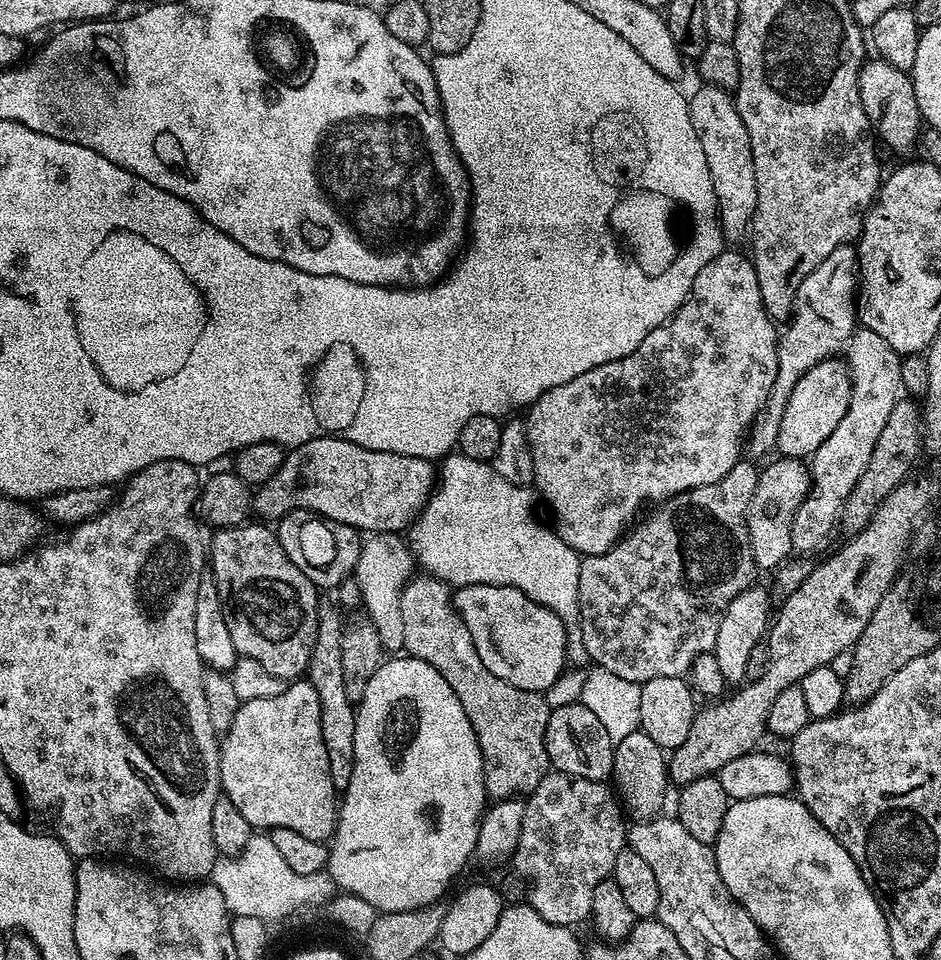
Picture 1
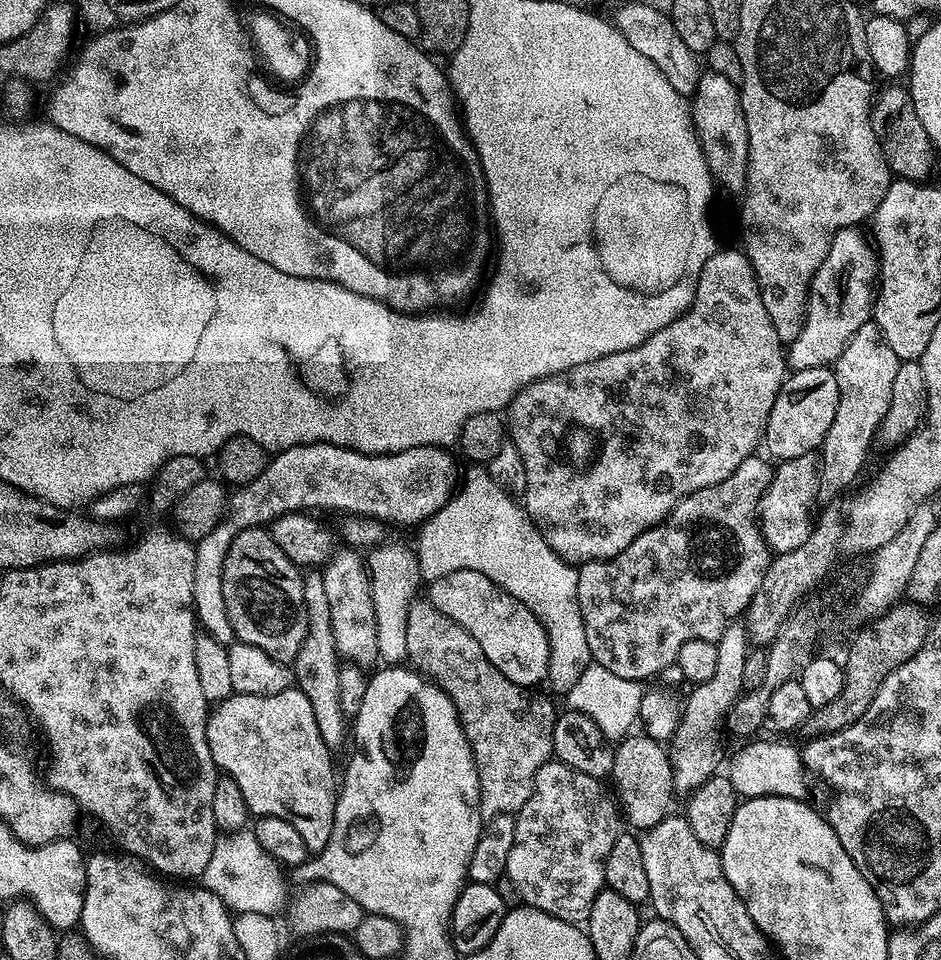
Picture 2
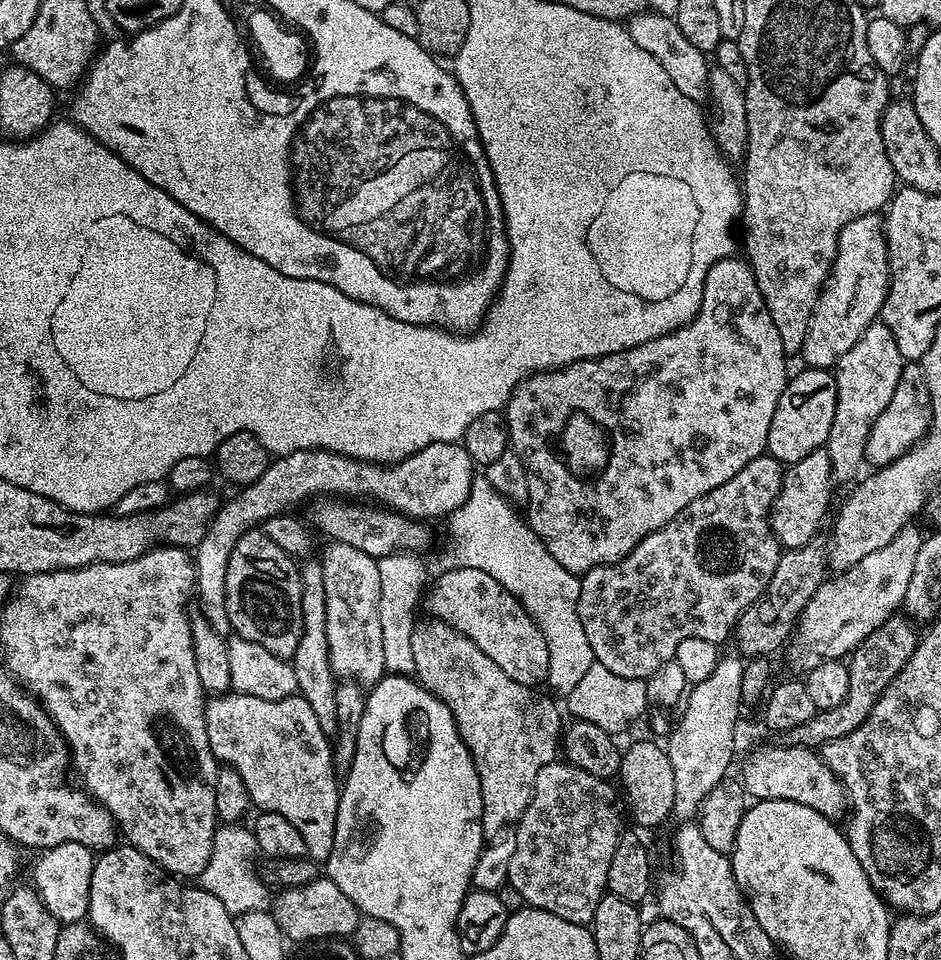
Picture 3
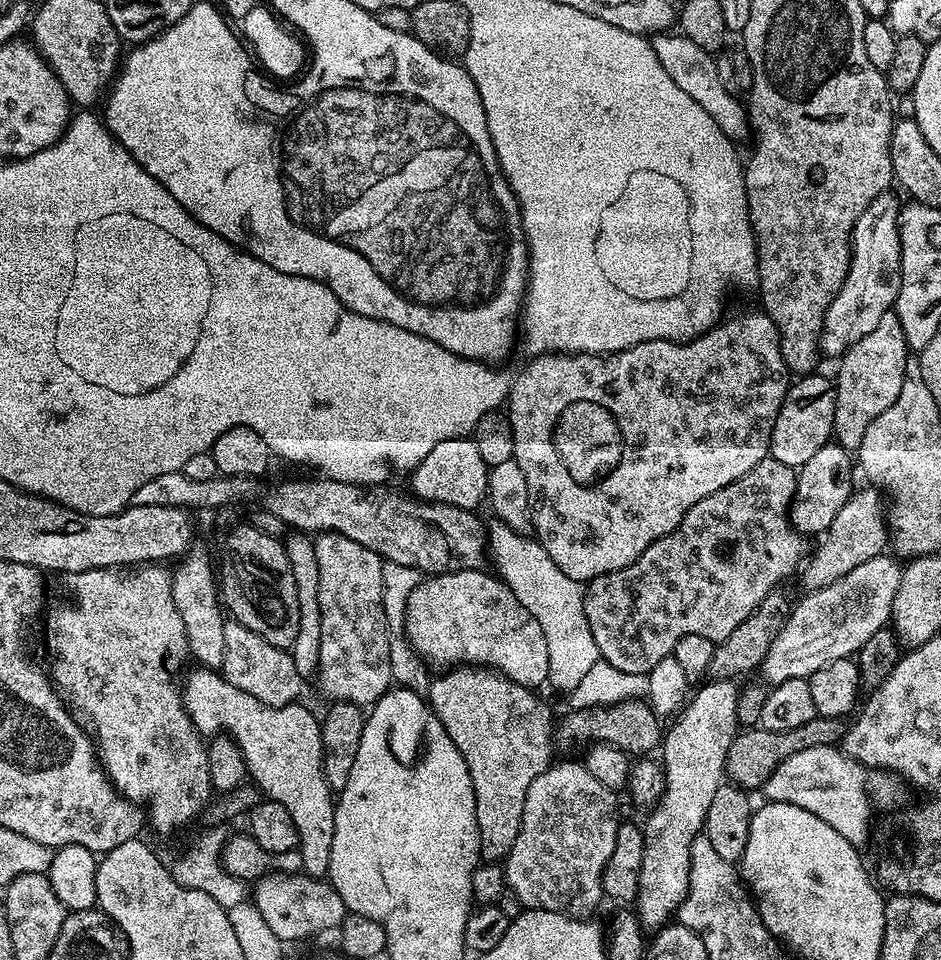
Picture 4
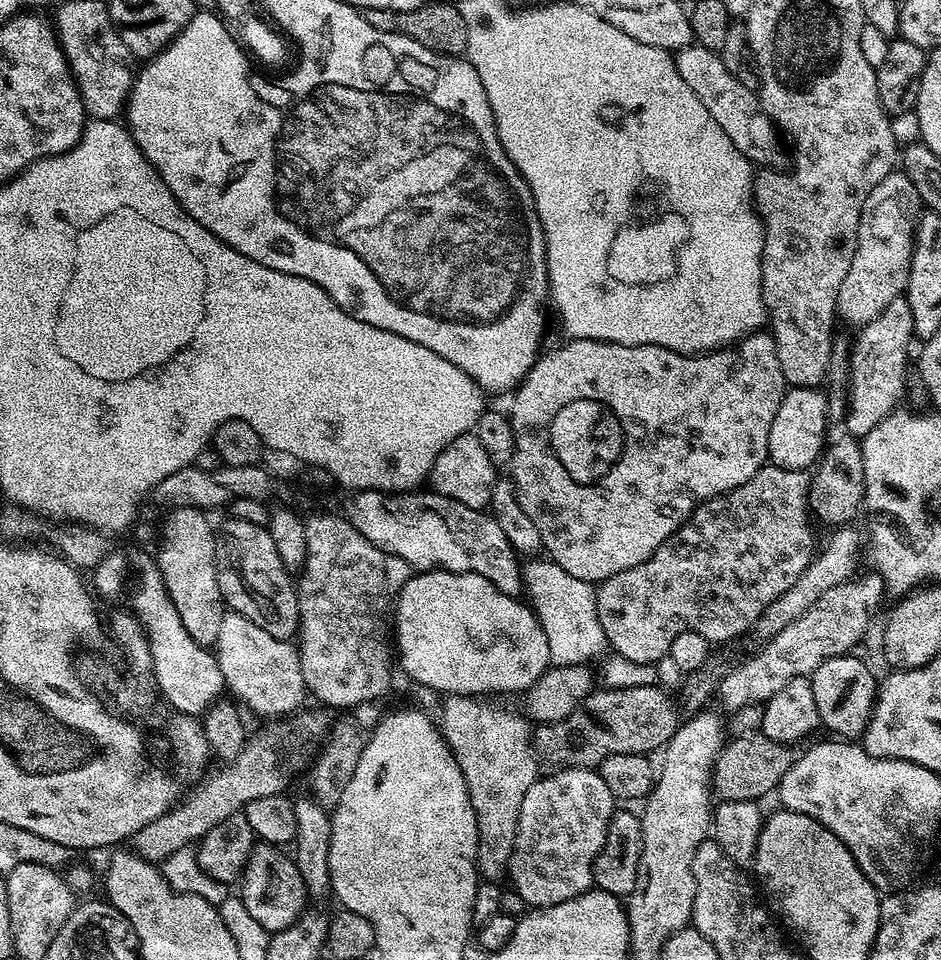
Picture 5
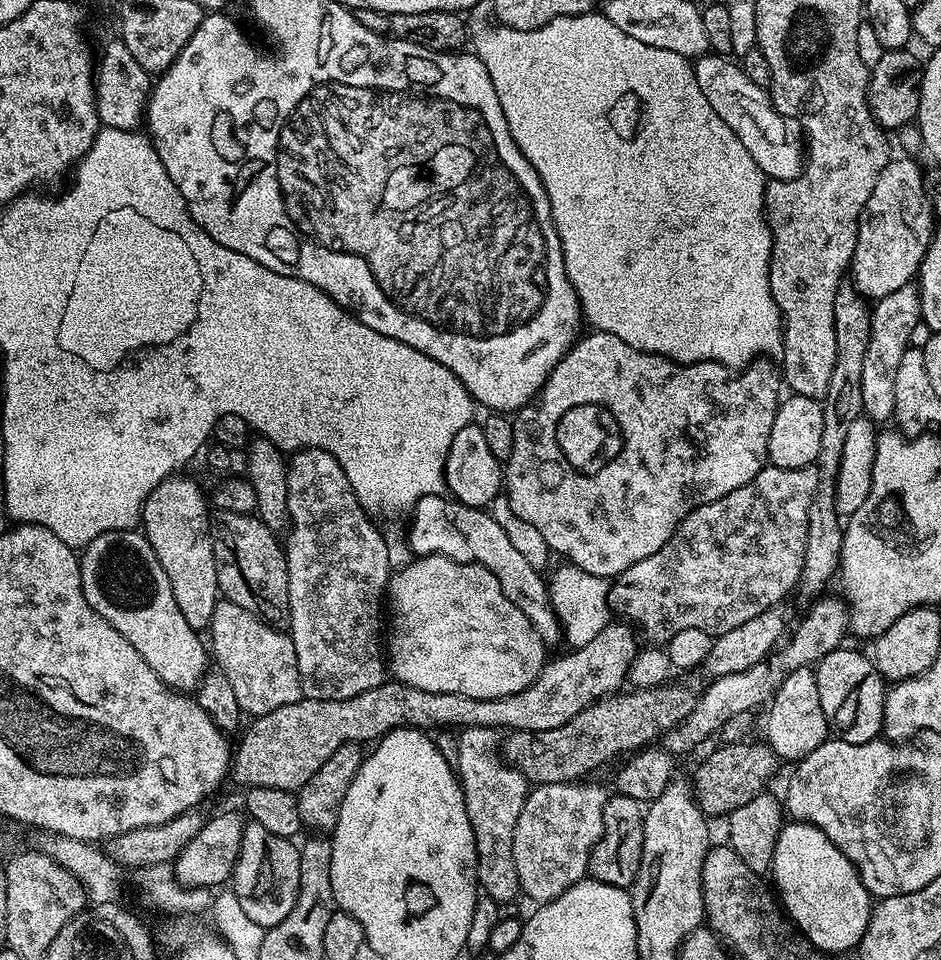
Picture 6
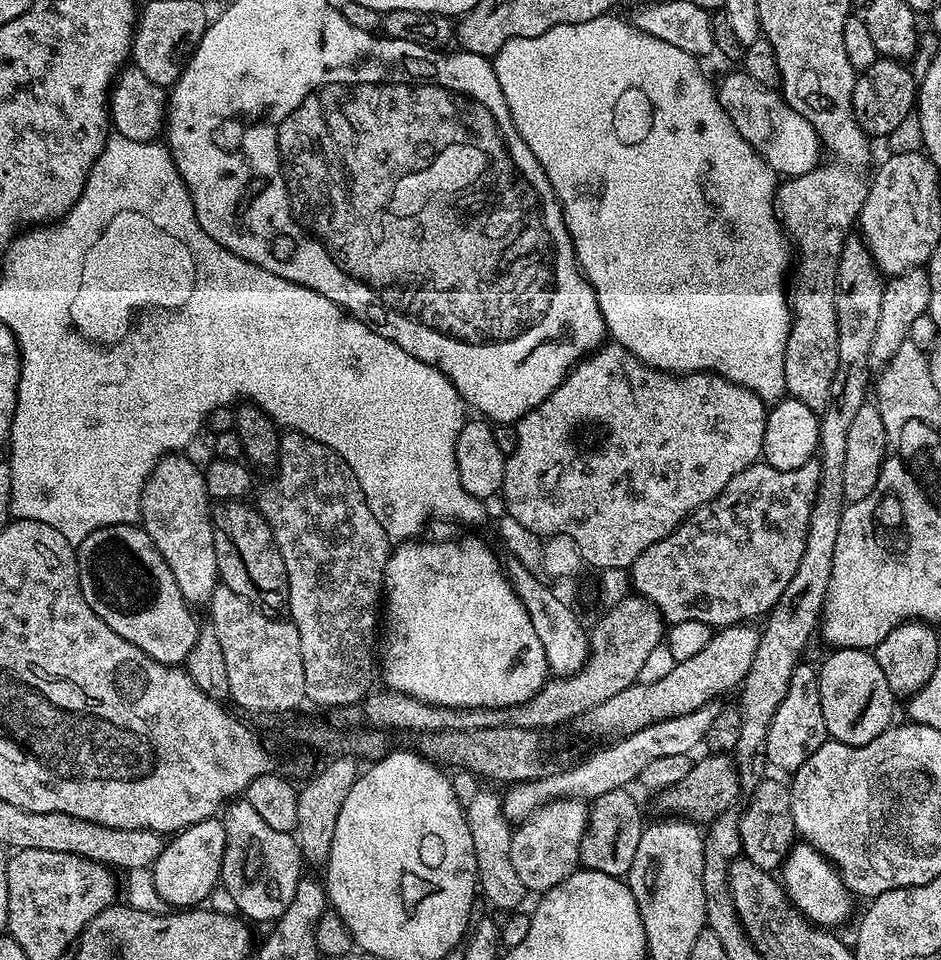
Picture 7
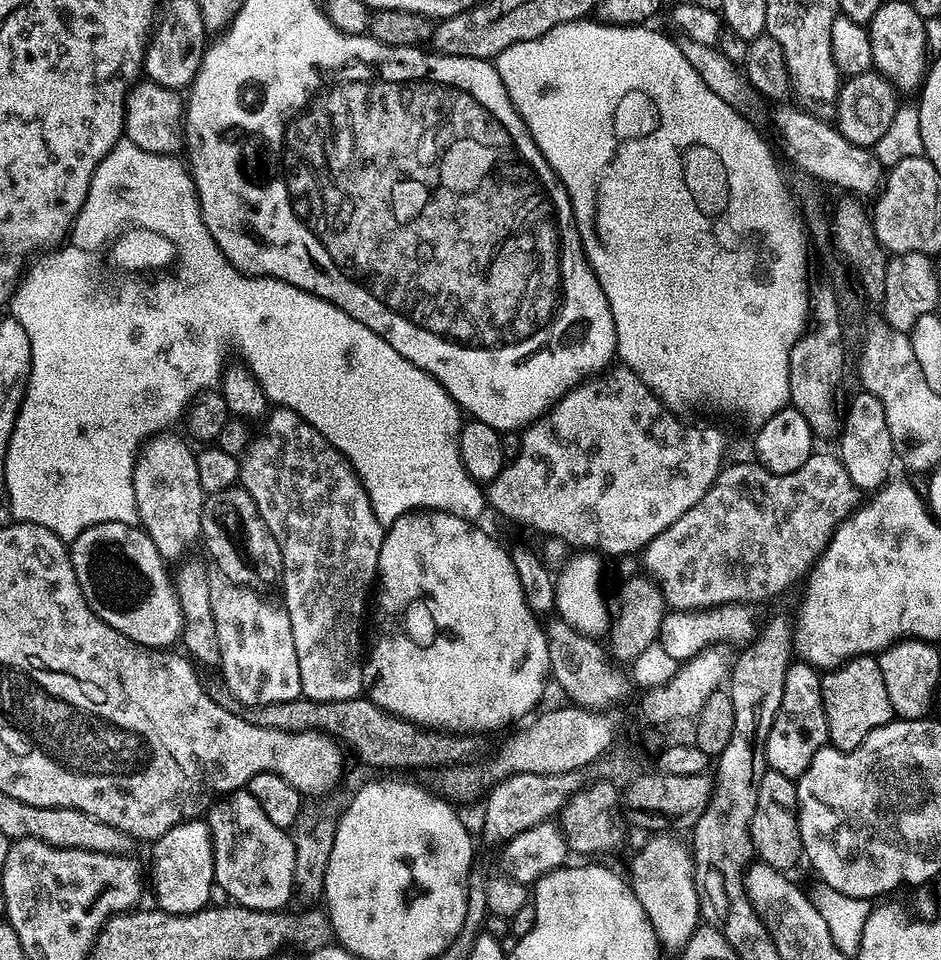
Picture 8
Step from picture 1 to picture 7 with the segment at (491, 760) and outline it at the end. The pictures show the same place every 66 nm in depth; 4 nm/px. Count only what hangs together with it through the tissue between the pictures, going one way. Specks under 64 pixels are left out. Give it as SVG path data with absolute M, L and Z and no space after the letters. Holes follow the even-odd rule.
M476 792L466 800L466 815L470 826L470 838L474 838L474 858L476 859L476 879L482 896L489 900L493 909L516 910L526 895L522 878L514 871L514 862L510 862L510 842L513 825L504 816L501 793Z

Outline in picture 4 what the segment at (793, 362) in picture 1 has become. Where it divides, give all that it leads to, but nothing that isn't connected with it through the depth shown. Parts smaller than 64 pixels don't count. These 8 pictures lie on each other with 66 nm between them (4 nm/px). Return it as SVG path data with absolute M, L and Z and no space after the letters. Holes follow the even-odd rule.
M887 191L878 198L874 198L870 202L870 206L866 206L866 210L862 210L862 214L854 226L852 231L852 261L838 294L832 299L826 310L826 318L820 331L820 351L825 357L839 358L843 356L850 346L854 346L854 342L866 338L866 334L870 334L870 330L874 330L874 326L878 326L882 314L893 311L900 289L900 259L902 258L900 210L902 200L892 195L891 191Z

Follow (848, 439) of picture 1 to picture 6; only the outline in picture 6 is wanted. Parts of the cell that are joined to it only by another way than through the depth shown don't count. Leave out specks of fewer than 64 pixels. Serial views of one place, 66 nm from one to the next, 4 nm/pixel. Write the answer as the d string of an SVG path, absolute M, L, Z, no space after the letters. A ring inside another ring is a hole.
M915 283L898 286L894 294L886 294L871 305L872 325L866 356L862 358L862 408L863 415L873 422L891 421L894 416L894 374L898 362L913 343L912 331L921 327L920 290Z

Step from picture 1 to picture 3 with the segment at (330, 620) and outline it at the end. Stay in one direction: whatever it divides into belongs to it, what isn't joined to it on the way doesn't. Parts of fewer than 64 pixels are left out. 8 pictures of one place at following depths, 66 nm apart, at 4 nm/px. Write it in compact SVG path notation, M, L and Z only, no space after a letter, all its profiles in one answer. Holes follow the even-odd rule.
M308 558L299 565L302 582L302 624L304 633L298 641L298 650L294 650L291 658L294 670L294 682L297 693L310 702L314 715L318 718L318 726L329 738L335 737L338 726L338 709L336 705L336 685L338 678L330 666L330 642L326 638L326 581L322 579L323 563L316 558Z

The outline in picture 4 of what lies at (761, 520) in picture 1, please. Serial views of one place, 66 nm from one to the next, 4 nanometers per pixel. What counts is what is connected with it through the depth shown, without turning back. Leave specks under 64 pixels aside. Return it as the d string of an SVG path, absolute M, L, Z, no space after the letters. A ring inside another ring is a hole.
M830 442L822 446L810 457L797 471L796 489L790 509L792 527L805 538L816 538L823 534L834 522L838 510L846 506L846 502L852 497L854 485L852 485L852 468L854 472L854 460L850 457L849 449L843 448L840 444Z

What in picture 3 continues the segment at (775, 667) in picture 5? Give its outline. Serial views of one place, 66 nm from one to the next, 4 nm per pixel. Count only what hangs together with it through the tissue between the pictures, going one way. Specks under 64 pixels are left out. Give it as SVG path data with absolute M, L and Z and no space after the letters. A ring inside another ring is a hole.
M914 524L904 527L881 550L874 550L846 571L827 577L814 592L797 620L788 646L790 660L801 672L824 660L847 657L868 634L901 609L924 539L923 532L916 527Z

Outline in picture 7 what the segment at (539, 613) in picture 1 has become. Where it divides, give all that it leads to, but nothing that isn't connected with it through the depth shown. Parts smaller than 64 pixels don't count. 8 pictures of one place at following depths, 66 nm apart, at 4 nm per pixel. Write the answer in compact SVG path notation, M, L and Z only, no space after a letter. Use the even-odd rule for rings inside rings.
M413 538L405 543L397 544L391 549L388 565L384 571L384 591L388 613L383 613L382 628L388 631L388 645L384 648L384 680L389 689L402 694L410 694L422 702L430 702L447 708L509 708L524 704L549 679L546 653L542 650L542 642L538 642L538 634L534 634L534 626L530 623L530 614L526 614L526 606L514 594L511 582L508 581L502 560L495 556L480 540L437 540Z

